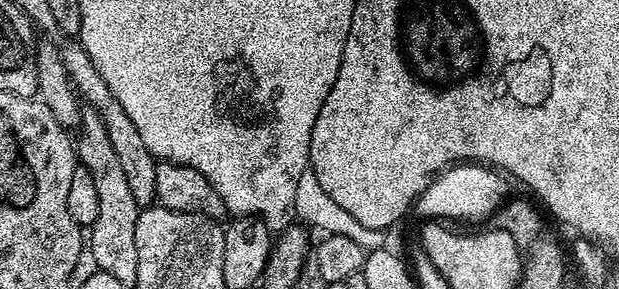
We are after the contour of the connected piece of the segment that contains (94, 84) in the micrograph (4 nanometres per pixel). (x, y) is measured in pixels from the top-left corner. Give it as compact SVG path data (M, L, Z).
M72 43L68 46L65 44L60 50L60 58L62 63L66 63L66 71L72 76L72 84L78 90L79 96L91 110L99 113L102 123L106 127L106 133L110 135L110 143L114 143L118 161L122 163L122 171L125 172L126 179L130 183L134 203L141 207L151 206L156 195L158 161L146 147L146 142L142 139L142 134L138 132L138 127L134 127L130 115L126 115L126 111L122 111L122 103L118 99L114 99L114 91L110 91L106 79L102 79L98 67L94 67L90 55L86 55L86 51L79 43Z

